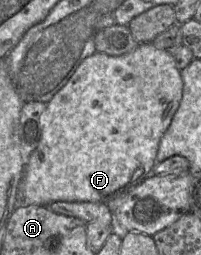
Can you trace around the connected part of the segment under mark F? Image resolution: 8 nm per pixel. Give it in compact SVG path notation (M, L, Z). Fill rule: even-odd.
M152 43L139 44L134 51L122 56L110 56L96 52L85 58L68 82L46 104L46 109L42 115L41 137L24 167L23 176L17 190L17 203L18 199L21 198L21 204L37 206L48 206L53 202L95 202L106 204L108 201L134 188L145 178L152 175L152 170L156 164L159 142L180 105L182 94L183 80L181 70L177 69L174 56L166 51L157 49Z

